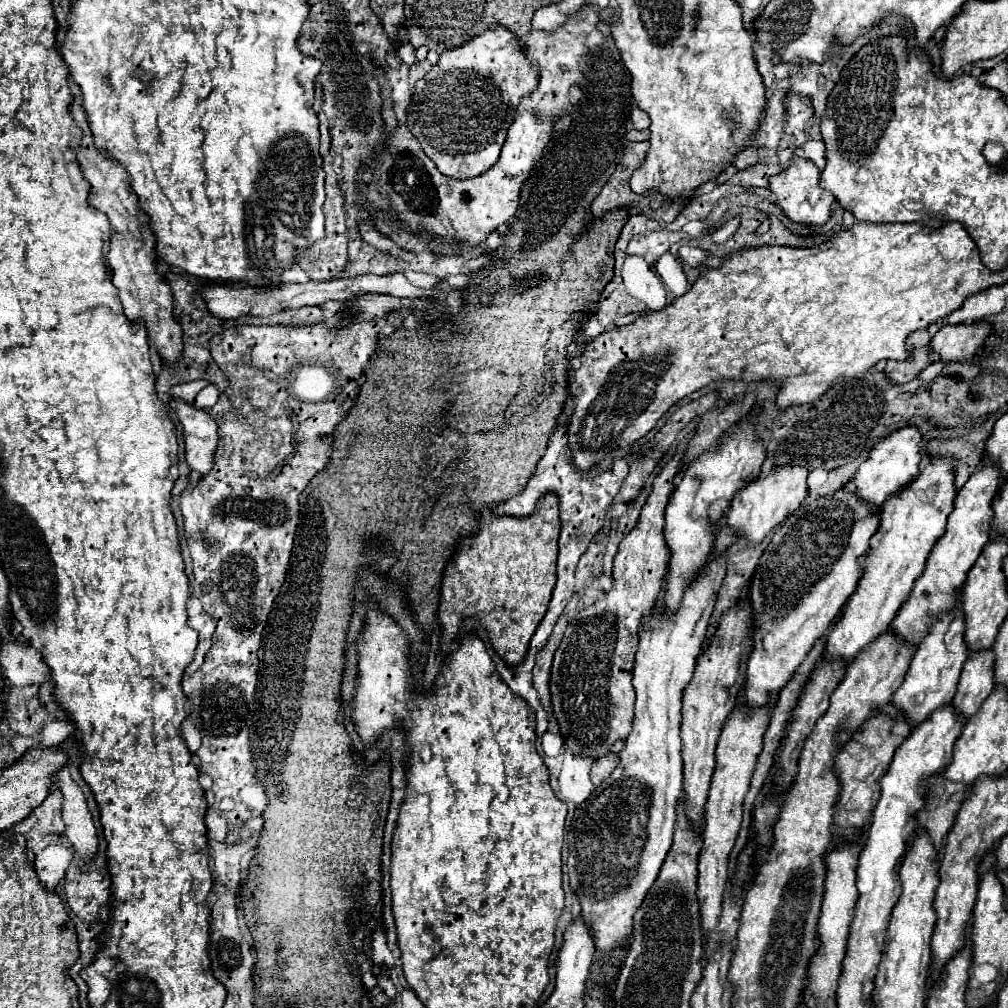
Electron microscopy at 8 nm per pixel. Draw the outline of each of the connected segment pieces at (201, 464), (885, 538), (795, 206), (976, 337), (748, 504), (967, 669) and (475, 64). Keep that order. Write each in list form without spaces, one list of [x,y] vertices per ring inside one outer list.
[[[172,399],[172,403],[176,403],[178,421],[184,427],[188,467],[200,475],[206,475],[212,469],[212,459],[218,445],[218,425],[206,411],[196,409],[182,399]]]
[[[932,457],[920,469],[918,477],[912,479],[912,483],[908,487],[904,487],[904,491],[900,491],[900,495],[892,495],[892,499],[888,499],[888,503],[884,503],[882,513],[880,513],[882,515],[882,525],[880,525],[878,533],[870,539],[872,549],[868,551],[868,555],[864,559],[860,559],[860,565],[864,567],[864,575],[860,579],[860,585],[858,585],[856,593],[848,599],[842,619],[836,623],[834,631],[828,637],[826,653],[824,653],[826,659],[840,657],[840,659],[850,663],[870,641],[874,641],[880,635],[880,631],[888,629],[892,619],[898,615],[898,609],[908,599],[914,581],[924,573],[926,559],[928,559],[932,547],[946,533],[946,519],[954,509],[952,507],[954,499],[956,499],[954,459],[952,457]]]
[[[794,155],[790,165],[780,171],[780,175],[772,175],[770,189],[776,195],[776,203],[786,211],[788,219],[804,225],[822,225],[830,217],[830,209],[834,203],[834,195],[820,187],[820,169],[808,161]]]
[[[988,321],[944,325],[932,337],[930,351],[934,357],[940,357],[944,363],[970,361],[974,357],[976,349],[980,345],[984,345],[990,331],[992,331],[992,325]]]
[[[780,465],[768,475],[752,479],[748,487],[742,487],[732,497],[730,509],[726,513],[728,525],[736,531],[742,531],[742,535],[750,543],[760,543],[778,523],[782,523],[788,515],[792,515],[802,505],[802,501],[808,495],[806,477],[808,477],[808,467],[804,465]]]
[[[992,649],[970,653],[964,663],[952,705],[958,709],[962,719],[970,719],[980,709],[982,701],[992,693],[992,689]]]
[[[488,27],[484,35],[478,35],[452,51],[444,51],[438,63],[432,65],[432,69],[414,85],[406,125],[424,147],[424,153],[436,163],[440,173],[454,179],[470,179],[484,173],[498,161],[516,107],[522,97],[536,89],[536,85],[536,61],[526,57],[526,47],[520,43],[520,39],[512,31],[506,31],[506,27]]]

